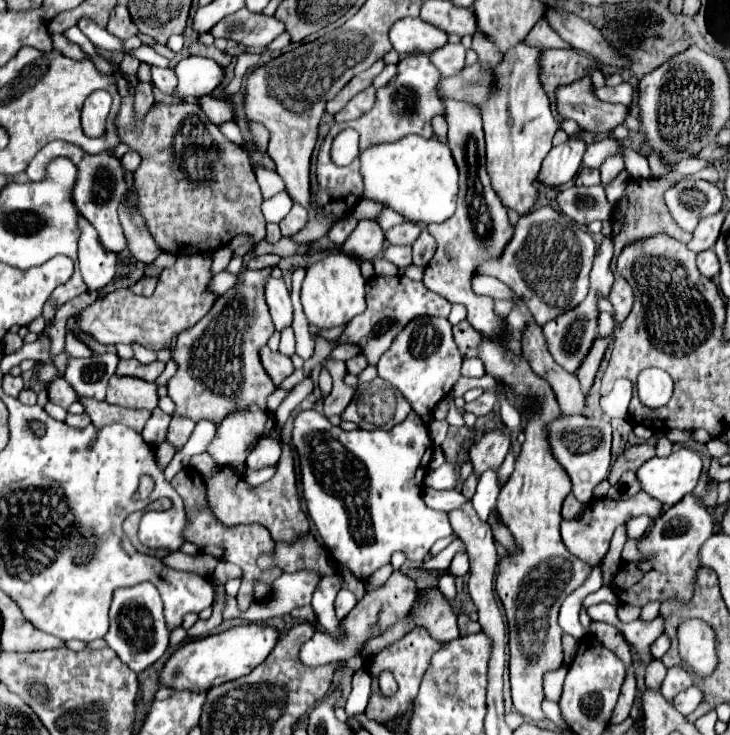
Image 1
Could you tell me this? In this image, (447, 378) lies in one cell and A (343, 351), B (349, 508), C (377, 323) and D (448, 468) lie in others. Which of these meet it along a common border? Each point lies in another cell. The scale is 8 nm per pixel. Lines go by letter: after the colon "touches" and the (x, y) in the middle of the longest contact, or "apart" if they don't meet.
A: apart
B: touches (417, 414)
C: touches (403, 328)
D: apart

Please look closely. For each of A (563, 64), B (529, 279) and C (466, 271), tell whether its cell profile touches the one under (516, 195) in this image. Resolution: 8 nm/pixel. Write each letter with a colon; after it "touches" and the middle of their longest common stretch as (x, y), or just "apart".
A: touches (540, 81)
B: touches (529, 212)
C: touches (485, 160)

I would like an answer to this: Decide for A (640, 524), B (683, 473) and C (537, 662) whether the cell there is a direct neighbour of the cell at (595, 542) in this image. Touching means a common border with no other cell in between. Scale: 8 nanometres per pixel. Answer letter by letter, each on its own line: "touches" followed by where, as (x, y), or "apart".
A: touches (640, 515)
B: touches (653, 497)
C: touches (569, 550)

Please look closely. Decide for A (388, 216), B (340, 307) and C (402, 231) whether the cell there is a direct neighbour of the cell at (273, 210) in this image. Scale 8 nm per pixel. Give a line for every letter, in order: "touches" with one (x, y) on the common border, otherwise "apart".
A: apart
B: apart
C: apart

